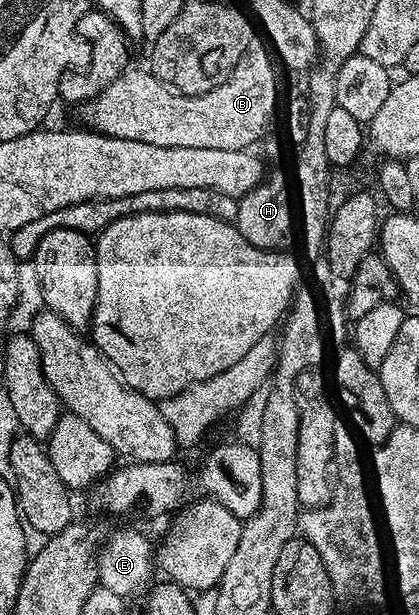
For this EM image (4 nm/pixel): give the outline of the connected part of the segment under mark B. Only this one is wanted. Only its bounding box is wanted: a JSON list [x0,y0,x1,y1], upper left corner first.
[85,41,278,150]

